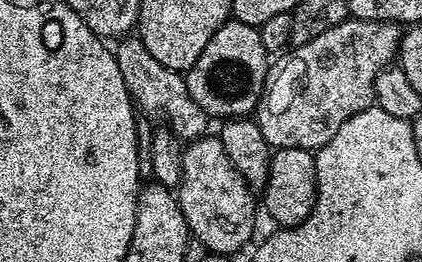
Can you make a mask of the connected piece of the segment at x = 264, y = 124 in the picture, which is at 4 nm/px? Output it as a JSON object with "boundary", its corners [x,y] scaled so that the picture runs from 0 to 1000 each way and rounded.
{"boundary":[[[822,65],[813,88],[796,95],[787,111],[777,111],[768,126],[758,126],[758,141],[730,156],[718,179],[697,179],[692,195],[697,214],[661,263],[659,290],[652,302],[647,290],[645,313],[637,321],[635,344],[626,363],[626,401],[614,405],[607,424],[607,466],[614,477],[616,508],[623,511],[626,538],[637,546],[642,565],[649,569],[690,561],[692,569],[720,569],[723,576],[742,580],[751,580],[756,561],[777,553],[777,538],[787,538],[787,523],[796,523],[796,492],[806,492],[806,477],[815,477],[815,462],[825,462],[844,431],[865,424],[870,408],[886,393],[886,313],[891,309],[891,294],[910,260],[927,252],[936,237],[938,214],[948,195],[953,137],[955,122],[941,88],[903,88],[900,80],[882,80],[879,73]]]}

